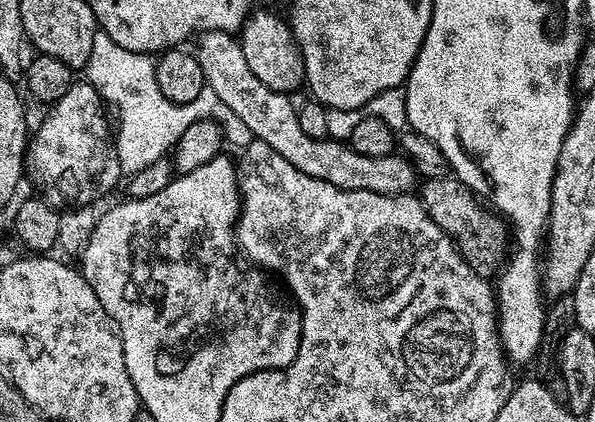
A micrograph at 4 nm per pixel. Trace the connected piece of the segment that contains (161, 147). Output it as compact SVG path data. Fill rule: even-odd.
M135 51L117 53L117 81L109 81L109 93L113 93L113 97L121 93L121 85L125 85L125 81L145 81L145 93L121 93L121 97L117 97L117 101L121 101L121 107L115 111L115 117L121 120L121 126L118 129L116 126L115 144L122 174L143 171L143 167L155 163L155 159L166 156L176 146L179 135L183 135L183 131L187 131L191 123L204 117L223 123L226 134L245 133L243 119L239 119L239 115L235 115L235 111L227 108L219 95L215 95L215 91L207 87L199 91L198 97L191 99L191 103L182 105L171 103L165 98L163 91L159 91L159 83L149 89L149 64L154 58L151 56L147 61L141 61L141 53L138 57L133 57L134 54ZM149 93L153 93L153 97L149 97Z

